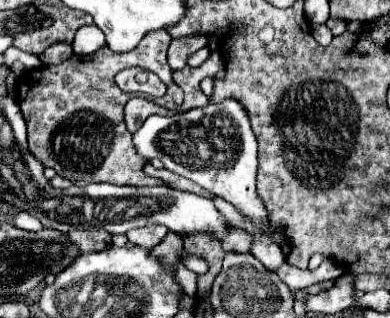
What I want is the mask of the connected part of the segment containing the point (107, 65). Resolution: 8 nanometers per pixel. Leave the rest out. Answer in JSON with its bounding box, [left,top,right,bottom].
[17,45,163,185]

